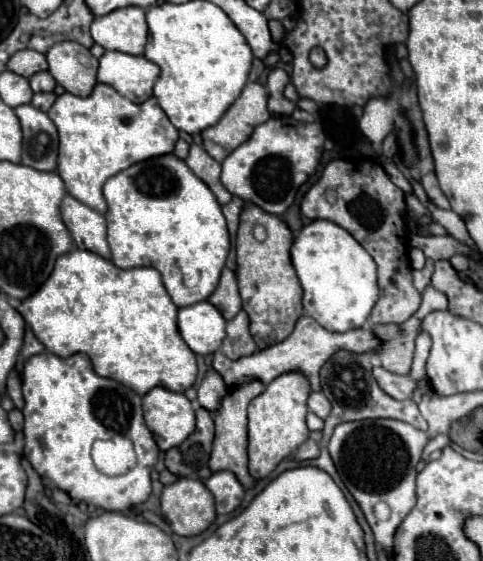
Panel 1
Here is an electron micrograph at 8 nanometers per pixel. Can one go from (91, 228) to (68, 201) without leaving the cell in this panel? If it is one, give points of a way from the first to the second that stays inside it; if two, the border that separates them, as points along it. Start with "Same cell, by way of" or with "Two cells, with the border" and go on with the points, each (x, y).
Same cell, by way of (94, 220)

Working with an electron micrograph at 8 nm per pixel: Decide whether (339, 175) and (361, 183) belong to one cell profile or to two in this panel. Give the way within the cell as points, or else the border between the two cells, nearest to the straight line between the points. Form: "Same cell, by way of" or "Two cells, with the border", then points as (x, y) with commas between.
Same cell, by way of (349, 172)

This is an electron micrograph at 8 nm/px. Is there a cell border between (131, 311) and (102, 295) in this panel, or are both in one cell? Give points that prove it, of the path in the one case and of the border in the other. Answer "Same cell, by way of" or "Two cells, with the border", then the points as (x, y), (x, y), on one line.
Same cell, by way of (117, 301)

